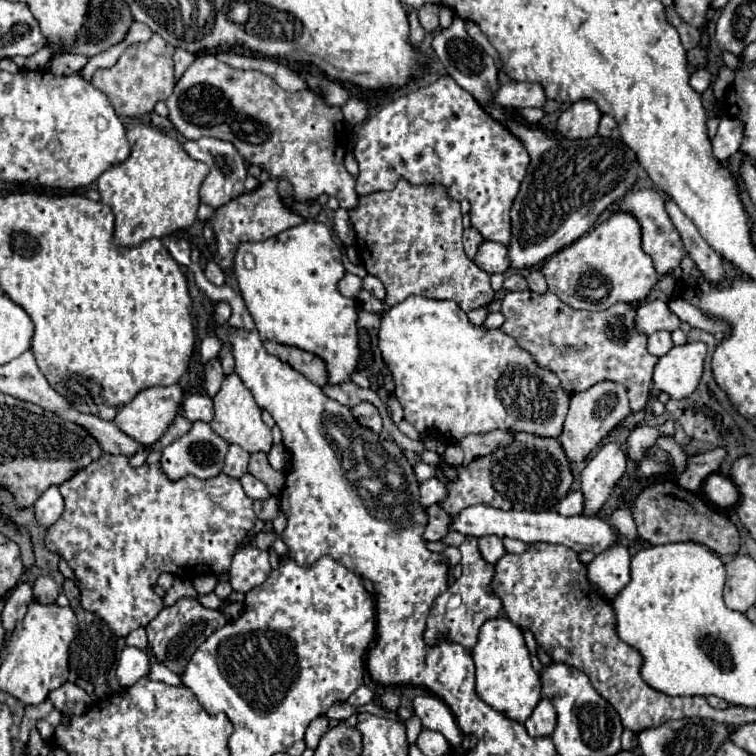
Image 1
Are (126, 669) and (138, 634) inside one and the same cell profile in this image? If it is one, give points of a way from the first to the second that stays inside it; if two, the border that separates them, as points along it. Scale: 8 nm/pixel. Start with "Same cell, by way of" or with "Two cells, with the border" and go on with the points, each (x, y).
Two cells, with the border (126, 646), (136, 647), (137, 649), (142, 650), (148, 650)

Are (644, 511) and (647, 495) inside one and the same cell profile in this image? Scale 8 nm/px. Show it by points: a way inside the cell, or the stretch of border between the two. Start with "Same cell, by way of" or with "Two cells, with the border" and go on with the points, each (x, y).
Same cell, by way of (642, 503)

